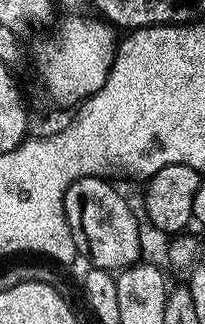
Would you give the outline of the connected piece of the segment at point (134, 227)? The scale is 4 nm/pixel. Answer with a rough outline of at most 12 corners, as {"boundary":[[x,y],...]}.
{"boundary":[[104,177],[67,188],[81,206],[94,267],[116,272],[141,258],[137,223]]}

